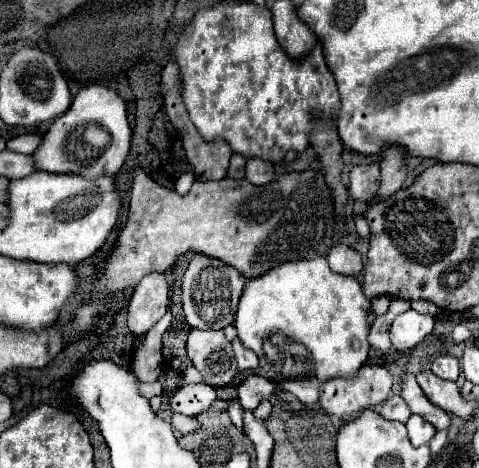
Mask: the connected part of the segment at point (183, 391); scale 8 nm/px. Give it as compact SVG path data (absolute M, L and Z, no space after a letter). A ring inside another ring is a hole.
M198 383L198 385L186 385L186 387L180 387L174 393L172 411L196 417L198 413L210 409L214 401L216 401L216 389L214 387L202 385L202 383Z

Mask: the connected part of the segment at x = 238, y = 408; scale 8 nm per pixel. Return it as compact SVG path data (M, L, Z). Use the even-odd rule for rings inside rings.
M228 401L228 413L230 413L230 419L234 421L236 427L243 430L243 417L244 417L244 407L240 405L240 401Z

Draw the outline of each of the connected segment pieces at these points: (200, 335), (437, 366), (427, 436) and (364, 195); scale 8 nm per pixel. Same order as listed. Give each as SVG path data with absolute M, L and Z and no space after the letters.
M192 329L186 343L192 365L202 373L204 383L220 387L230 383L236 375L236 359L230 341L222 331L198 331Z
M440 355L440 357L436 357L432 361L432 373L438 375L440 379L456 381L458 379L458 373L460 373L460 363L452 355Z
M412 415L406 423L406 429L408 429L408 437L410 437L412 445L416 445L416 447L426 445L436 433L436 427L432 423L428 423L426 419L422 419L420 415Z
M362 163L350 171L350 195L370 203L380 189L380 163Z

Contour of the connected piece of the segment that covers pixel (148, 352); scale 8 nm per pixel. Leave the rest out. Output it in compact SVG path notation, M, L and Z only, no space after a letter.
M166 313L144 337L140 349L138 349L138 359L134 361L134 373L140 381L156 381L163 371L162 355L162 335L170 327L172 313Z

